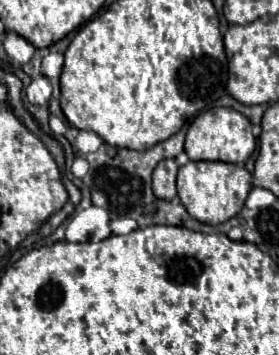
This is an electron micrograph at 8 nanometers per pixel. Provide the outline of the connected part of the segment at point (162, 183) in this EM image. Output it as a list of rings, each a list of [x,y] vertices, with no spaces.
[[[172,158],[162,160],[152,174],[152,190],[156,194],[156,198],[162,200],[172,200],[176,196],[176,172],[178,166]]]

